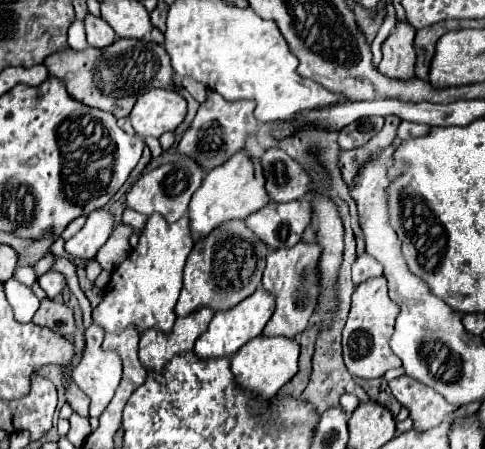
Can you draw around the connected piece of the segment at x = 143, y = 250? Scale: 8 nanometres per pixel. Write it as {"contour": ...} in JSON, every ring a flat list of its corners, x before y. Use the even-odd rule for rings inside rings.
{"contour":[[153,214,145,224,145,232,141,234,137,248,127,256,123,264,119,264,119,268,113,270,103,300,93,312,97,316,101,314,101,318,93,318,93,322,101,326,105,332,119,332,127,330,129,326,137,326,139,334,143,334,143,330,149,328,157,328,169,334,177,318,175,304,181,292,183,266,191,250,193,238,189,234,187,216,173,224,167,224,163,216]]}

